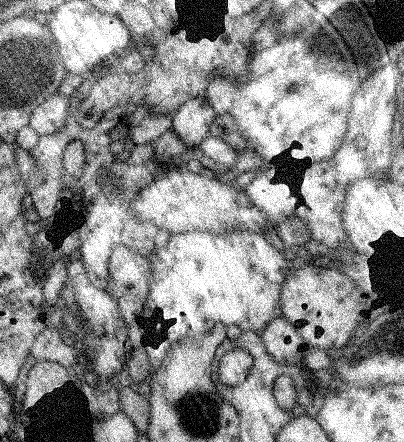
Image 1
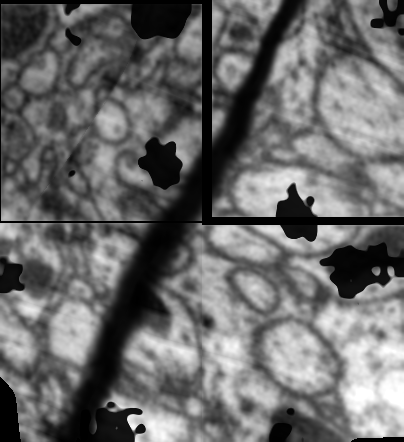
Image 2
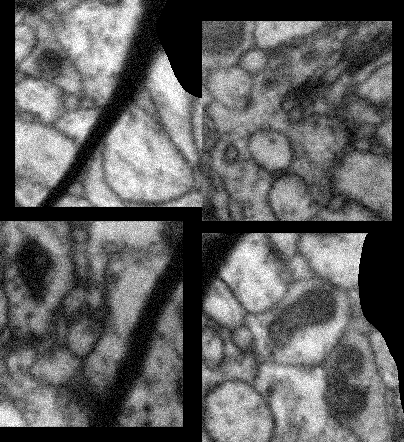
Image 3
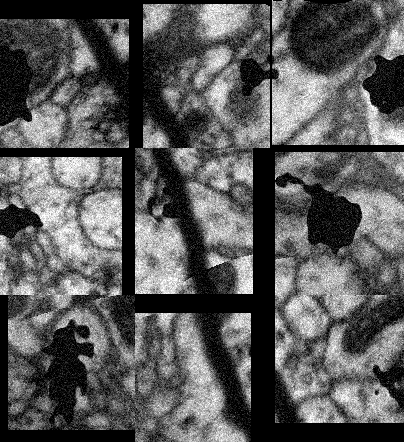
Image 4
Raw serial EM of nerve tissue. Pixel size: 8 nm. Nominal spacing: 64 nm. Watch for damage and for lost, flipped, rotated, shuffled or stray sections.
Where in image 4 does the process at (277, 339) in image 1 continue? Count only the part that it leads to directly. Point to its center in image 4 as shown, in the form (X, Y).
(307, 321)

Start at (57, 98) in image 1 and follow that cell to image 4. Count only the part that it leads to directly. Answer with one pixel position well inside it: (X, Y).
(44, 124)

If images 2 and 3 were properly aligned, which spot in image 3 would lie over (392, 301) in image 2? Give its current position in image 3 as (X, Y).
(321, 364)

